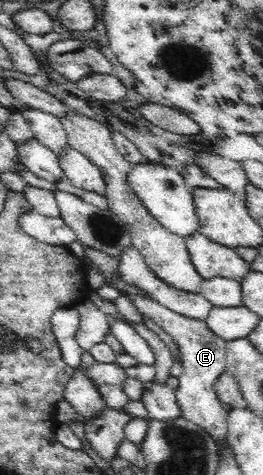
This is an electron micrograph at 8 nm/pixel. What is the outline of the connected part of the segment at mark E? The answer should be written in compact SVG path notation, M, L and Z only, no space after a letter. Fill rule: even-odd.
M132 296L134 306L139 312L145 312L155 320L178 345L183 371L178 377L179 385L175 388L175 395L183 418L197 424L206 433L214 436L220 446L227 439L227 416L214 388L214 381L227 370L226 349L227 341L214 334L205 320L198 320L188 316L182 316L154 299Z

